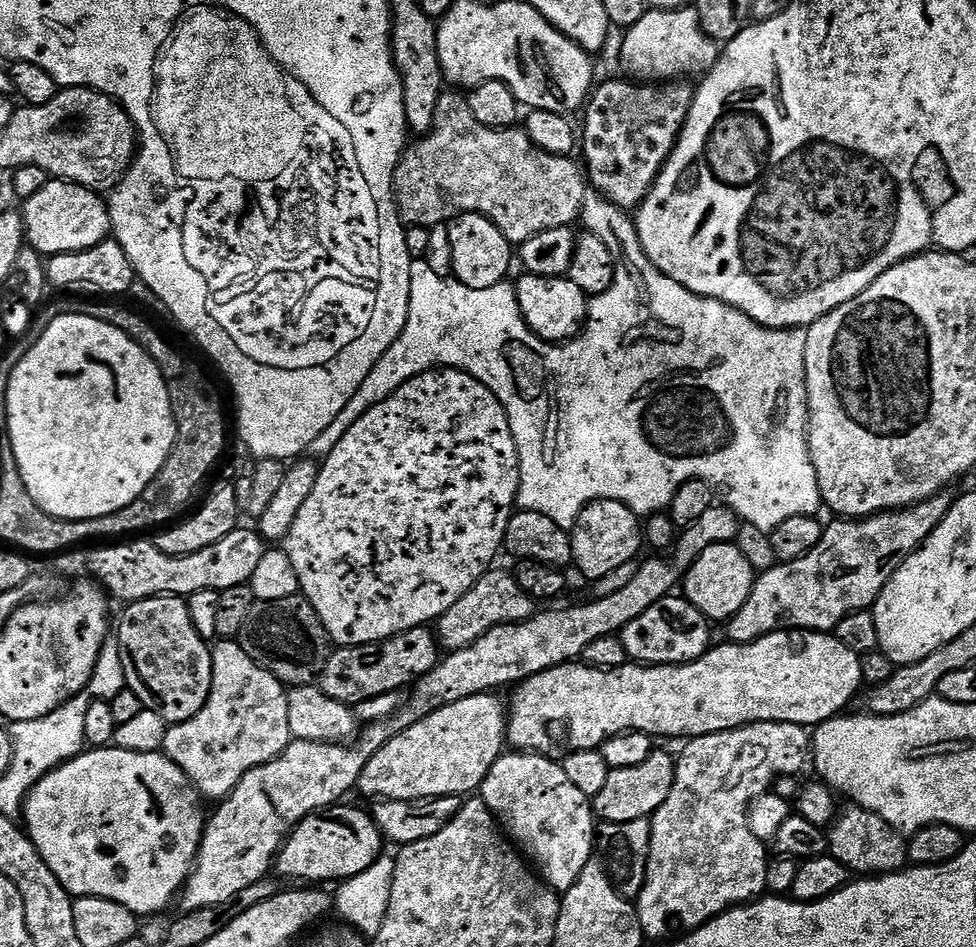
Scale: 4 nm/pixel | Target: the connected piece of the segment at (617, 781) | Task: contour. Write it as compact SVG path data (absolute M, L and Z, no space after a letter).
M653 750L650 758L638 766L611 769L606 778L606 786L602 786L602 790L598 790L598 794L590 800L595 819L606 824L617 824L647 820L655 816L670 790L672 775L675 773L675 759L660 750Z

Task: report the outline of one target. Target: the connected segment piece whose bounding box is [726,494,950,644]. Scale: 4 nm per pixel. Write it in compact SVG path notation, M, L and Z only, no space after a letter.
M944 494L932 496L921 504L912 505L911 508L882 512L879 516L869 516L861 520L833 519L833 524L829 523L825 527L824 536L818 546L814 546L814 550L797 560L777 563L769 572L757 575L746 606L742 606L739 614L727 621L727 639L734 644L750 644L753 640L781 630L807 630L828 634L835 630L843 616L871 609L880 597L880 591L888 585L890 577L903 566L906 557L915 552L942 522L950 507L950 500L946 497Z

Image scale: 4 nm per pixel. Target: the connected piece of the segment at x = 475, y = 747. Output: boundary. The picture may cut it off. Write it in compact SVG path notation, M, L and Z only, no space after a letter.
M499 695L471 696L453 704L441 704L410 727L389 735L373 751L376 753L368 756L358 792L376 796L372 798L377 801L435 800L438 796L475 793L506 748L506 704L496 696Z

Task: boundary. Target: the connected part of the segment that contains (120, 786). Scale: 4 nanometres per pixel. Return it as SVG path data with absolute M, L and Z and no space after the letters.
M115 746L107 748L92 748L85 750L73 760L68 760L60 767L48 772L39 782L34 785L28 794L28 799L24 801L22 809L22 824L28 833L28 837L34 842L38 854L54 870L54 878L62 882L62 886L74 898L81 896L97 896L118 902L126 906L137 917L144 918L151 912L160 912L168 903L177 899L178 893L183 889L184 882L188 878L188 873L192 871L196 863L196 855L200 849L200 840L204 837L204 825L206 823L205 813L200 813L200 808L183 792L180 788L172 785L172 772L174 765L167 756L160 752L131 752L122 750Z

